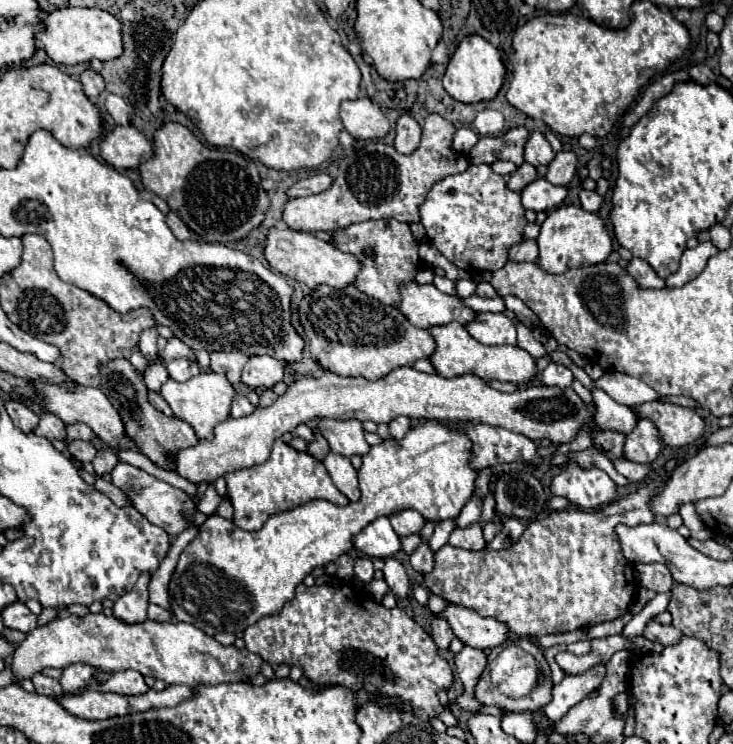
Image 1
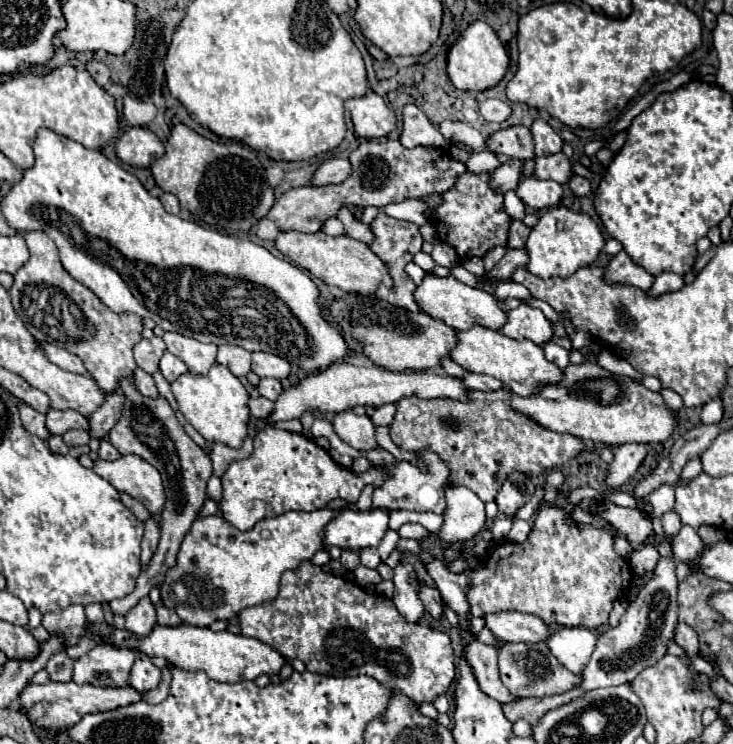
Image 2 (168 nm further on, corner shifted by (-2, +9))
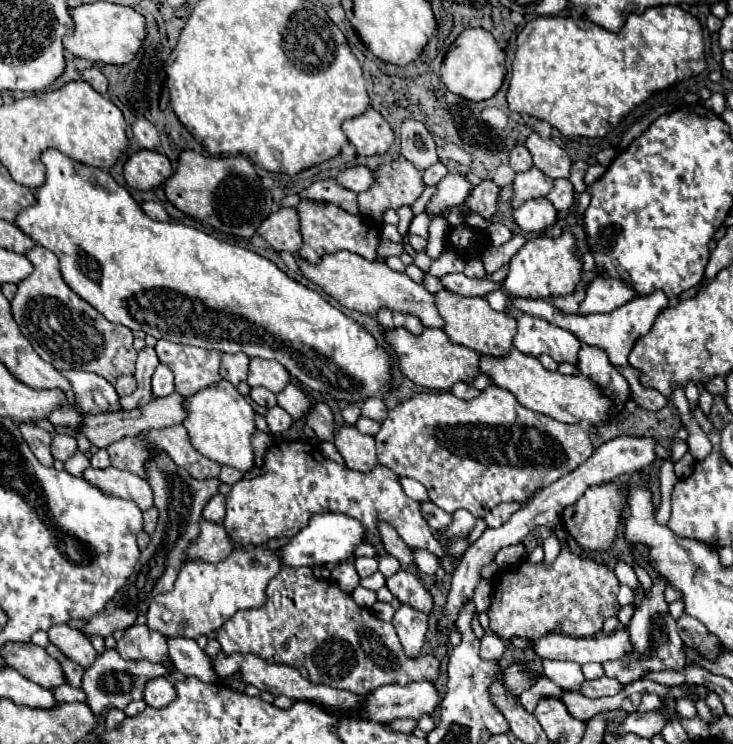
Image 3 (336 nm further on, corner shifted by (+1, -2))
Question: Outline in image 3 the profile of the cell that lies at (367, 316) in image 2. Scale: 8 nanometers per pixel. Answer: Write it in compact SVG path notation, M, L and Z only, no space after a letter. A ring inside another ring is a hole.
M406 329L386 331L386 341L392 345L398 357L400 371L410 377L416 385L428 389L450 389L454 383L472 383L480 375L480 353L456 343L450 343L444 329L424 329L420 337L410 335Z

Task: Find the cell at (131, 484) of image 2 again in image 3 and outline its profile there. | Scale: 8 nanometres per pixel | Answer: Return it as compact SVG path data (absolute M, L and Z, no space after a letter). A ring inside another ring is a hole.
M88 467L82 473L82 477L106 495L132 499L134 503L138 503L138 507L142 507L142 511L146 511L154 505L152 489L150 489L148 481L138 479L138 475L130 475L130 471L120 471L116 467L108 467L108 469Z

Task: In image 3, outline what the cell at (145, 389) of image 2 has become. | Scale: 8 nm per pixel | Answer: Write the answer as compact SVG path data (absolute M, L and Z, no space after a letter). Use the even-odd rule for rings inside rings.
M120 375L118 379L116 379L116 391L118 391L118 395L120 397L124 397L124 395L130 395L134 389L136 389L136 379L132 377L132 375Z

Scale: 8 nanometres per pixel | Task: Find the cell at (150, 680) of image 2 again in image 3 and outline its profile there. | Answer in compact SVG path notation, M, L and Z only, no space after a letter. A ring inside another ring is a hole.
M162 677L162 679L152 679L152 681L146 685L144 701L146 701L150 707L162 709L162 707L170 705L174 699L176 699L174 683L170 683L170 681L164 679L164 677Z

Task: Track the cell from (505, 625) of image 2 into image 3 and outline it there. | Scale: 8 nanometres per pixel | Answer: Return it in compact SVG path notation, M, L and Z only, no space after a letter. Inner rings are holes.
M620 627L616 629L614 633L610 635L594 635L594 637L570 637L570 635L558 635L558 633L548 633L544 635L542 639L538 639L536 643L530 643L526 639L518 639L514 637L512 639L512 645L518 647L518 649L532 649L538 657L542 659L562 659L562 661L576 661L580 665L584 663L590 663L590 661L598 661L598 663L604 663L604 661L616 661L628 653L634 651L632 647L632 641L630 641L630 635L626 631L626 627Z

